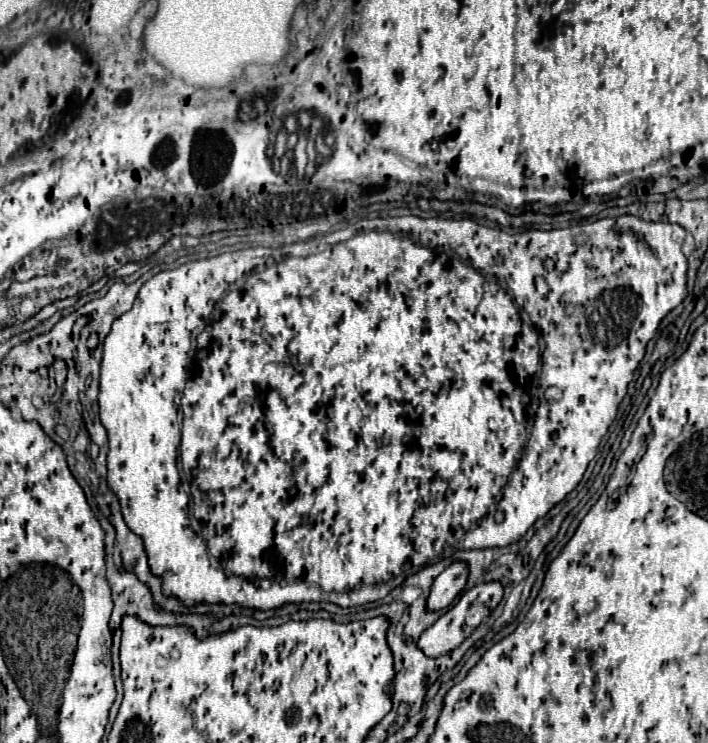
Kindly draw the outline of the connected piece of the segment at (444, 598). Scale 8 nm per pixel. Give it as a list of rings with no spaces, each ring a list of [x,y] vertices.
[[[453,562],[449,568],[445,568],[433,582],[429,598],[427,598],[427,612],[437,612],[441,608],[447,608],[455,596],[465,588],[467,582],[467,566],[463,562]]]

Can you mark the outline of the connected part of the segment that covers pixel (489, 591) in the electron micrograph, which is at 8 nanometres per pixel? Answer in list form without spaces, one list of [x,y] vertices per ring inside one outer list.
[[[481,582],[481,584],[473,586],[471,590],[463,592],[461,598],[459,598],[459,602],[457,602],[451,610],[447,610],[433,626],[429,626],[429,628],[421,634],[421,638],[419,638],[419,648],[421,648],[429,658],[439,658],[439,656],[443,656],[443,654],[455,650],[455,648],[481,624],[481,620],[491,614],[491,606],[493,606],[493,610],[495,610],[495,606],[501,602],[501,598],[503,598],[503,586],[501,586],[501,582]]]

